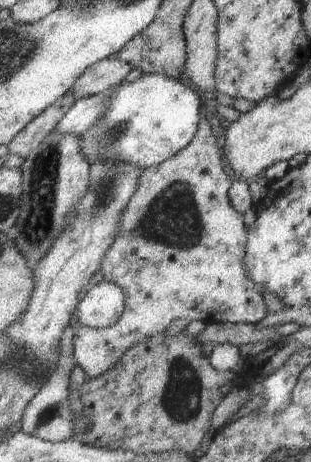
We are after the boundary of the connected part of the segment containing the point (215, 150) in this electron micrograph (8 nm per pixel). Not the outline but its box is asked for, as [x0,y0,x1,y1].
[72,97,269,378]

